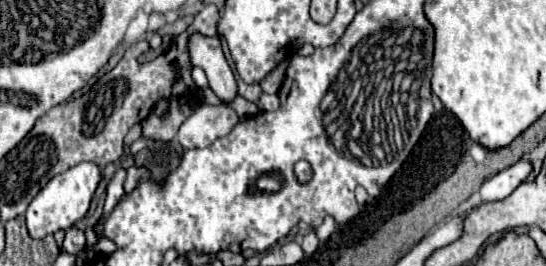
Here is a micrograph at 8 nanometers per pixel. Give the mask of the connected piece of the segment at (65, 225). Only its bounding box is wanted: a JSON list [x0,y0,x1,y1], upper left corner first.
[25,162,103,238]

